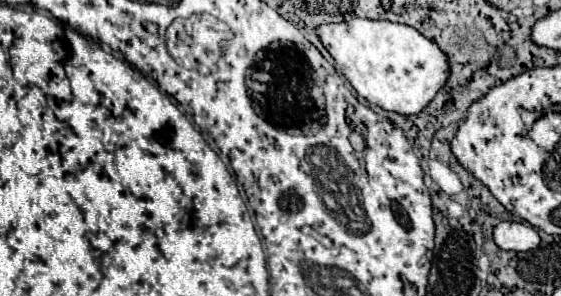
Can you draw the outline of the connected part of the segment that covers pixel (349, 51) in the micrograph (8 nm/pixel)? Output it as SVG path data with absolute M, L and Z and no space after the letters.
M353 17L343 23L323 23L315 31L353 89L385 111L415 115L447 81L449 65L441 49L409 25Z

